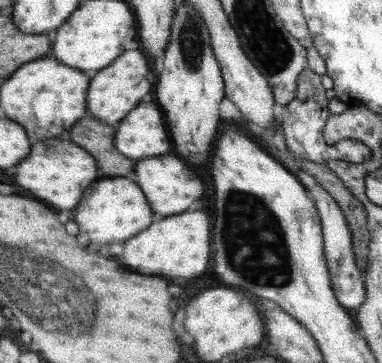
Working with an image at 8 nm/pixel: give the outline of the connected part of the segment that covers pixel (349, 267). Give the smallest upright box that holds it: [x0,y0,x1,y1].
[307,177,365,310]

